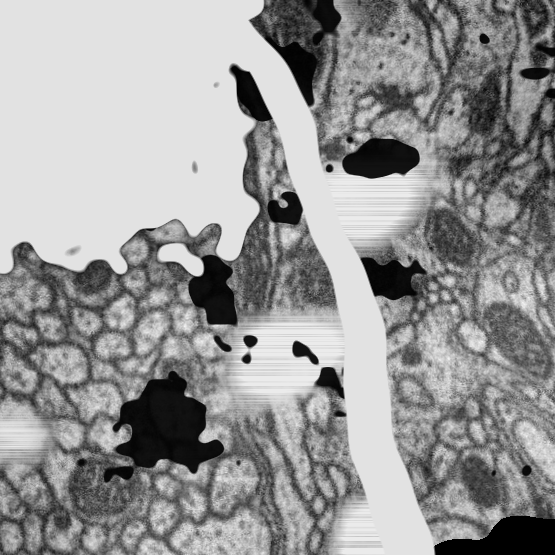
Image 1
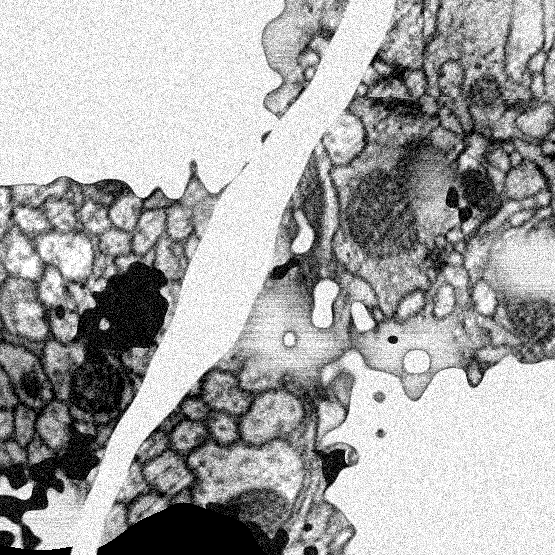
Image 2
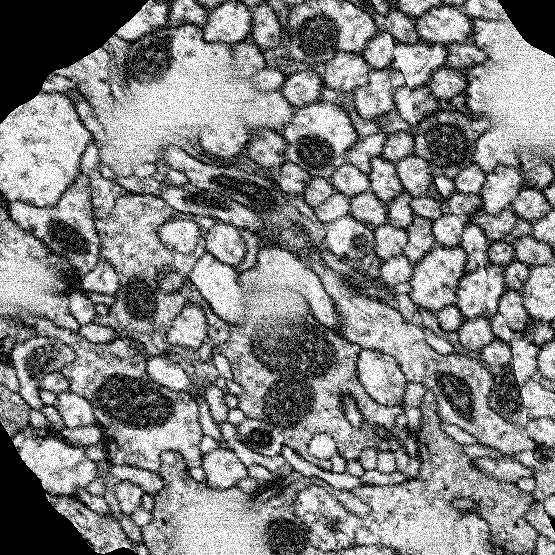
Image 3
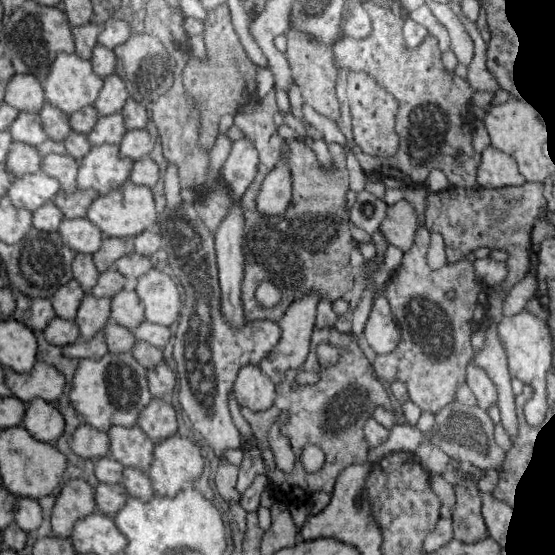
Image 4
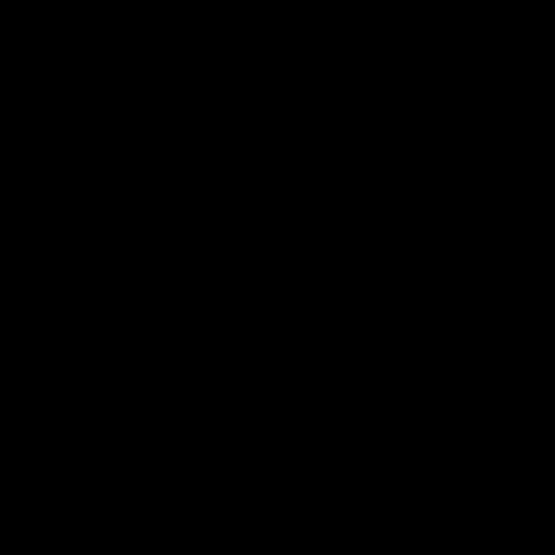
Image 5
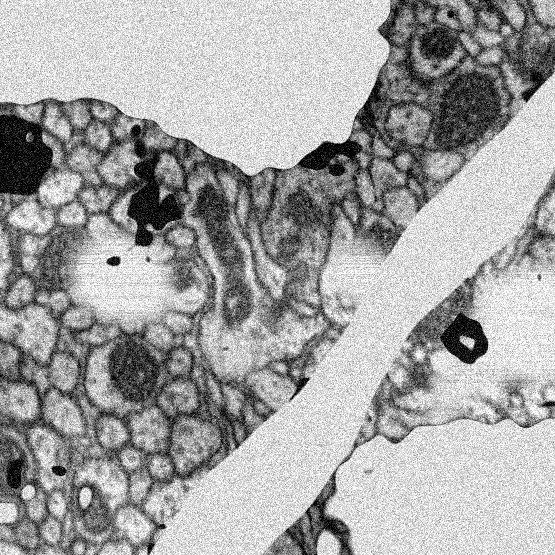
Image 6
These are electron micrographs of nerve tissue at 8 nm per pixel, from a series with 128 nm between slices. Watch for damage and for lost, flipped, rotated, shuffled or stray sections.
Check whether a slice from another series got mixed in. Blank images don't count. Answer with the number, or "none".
none

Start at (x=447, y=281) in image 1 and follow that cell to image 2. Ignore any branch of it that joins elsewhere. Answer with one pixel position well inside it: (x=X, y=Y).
(x=470, y=227)

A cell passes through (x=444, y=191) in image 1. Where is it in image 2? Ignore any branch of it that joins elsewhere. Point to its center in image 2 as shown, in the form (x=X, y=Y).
(x=448, y=121)

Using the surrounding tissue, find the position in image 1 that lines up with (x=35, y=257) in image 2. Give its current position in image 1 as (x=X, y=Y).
(x=24, y=370)

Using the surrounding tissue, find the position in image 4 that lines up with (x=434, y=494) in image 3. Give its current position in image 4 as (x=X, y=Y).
(x=282, y=57)

